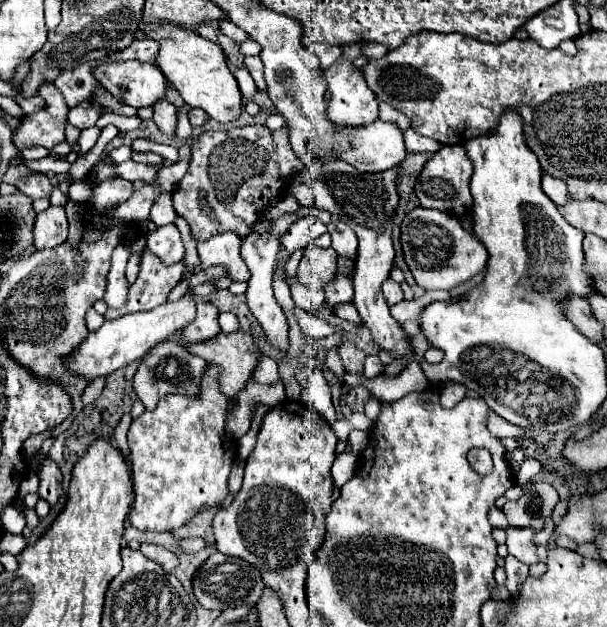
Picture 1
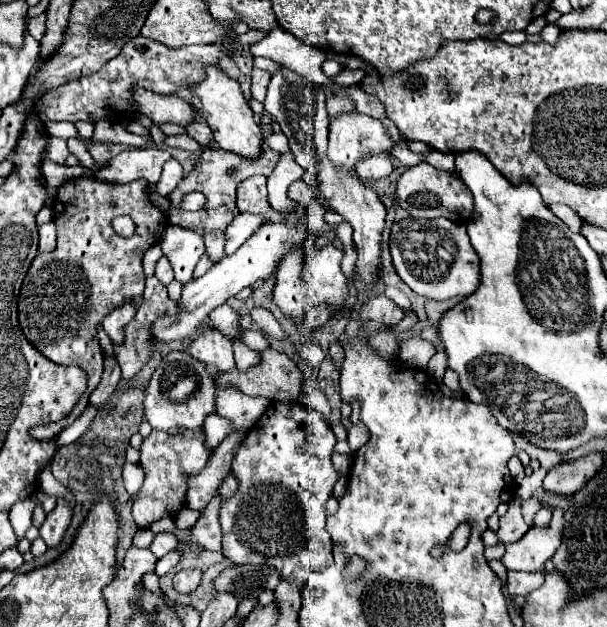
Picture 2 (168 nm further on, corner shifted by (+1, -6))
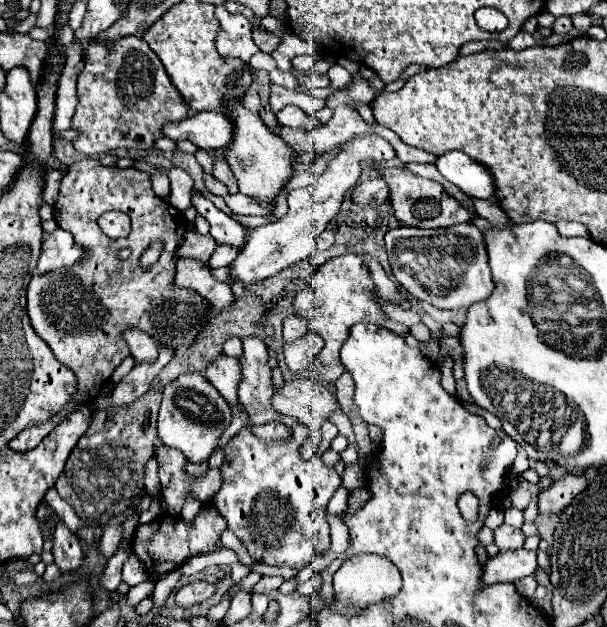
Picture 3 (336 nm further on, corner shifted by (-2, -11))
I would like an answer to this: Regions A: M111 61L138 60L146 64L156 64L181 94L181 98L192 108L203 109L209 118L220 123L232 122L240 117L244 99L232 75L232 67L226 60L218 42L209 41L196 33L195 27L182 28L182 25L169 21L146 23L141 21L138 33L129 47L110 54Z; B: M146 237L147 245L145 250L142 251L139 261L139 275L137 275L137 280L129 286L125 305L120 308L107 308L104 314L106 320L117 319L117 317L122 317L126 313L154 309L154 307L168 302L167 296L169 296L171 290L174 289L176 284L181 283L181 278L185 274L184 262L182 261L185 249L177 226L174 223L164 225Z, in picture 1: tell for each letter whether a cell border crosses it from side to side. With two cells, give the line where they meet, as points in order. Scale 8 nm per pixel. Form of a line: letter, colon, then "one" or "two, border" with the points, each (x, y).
A: two, border (135, 38), (147, 37), (158, 44), (155, 54), (156, 63)
B: two, border (146, 248), (164, 263), (174, 263), (181, 260)

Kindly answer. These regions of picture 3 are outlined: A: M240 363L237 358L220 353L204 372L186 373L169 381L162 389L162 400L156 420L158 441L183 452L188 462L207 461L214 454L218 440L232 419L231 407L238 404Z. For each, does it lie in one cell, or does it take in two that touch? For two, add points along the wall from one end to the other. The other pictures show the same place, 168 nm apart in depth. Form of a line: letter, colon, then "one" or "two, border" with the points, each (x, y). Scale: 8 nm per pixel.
A: two, border (202, 373), (217, 390), (232, 406)

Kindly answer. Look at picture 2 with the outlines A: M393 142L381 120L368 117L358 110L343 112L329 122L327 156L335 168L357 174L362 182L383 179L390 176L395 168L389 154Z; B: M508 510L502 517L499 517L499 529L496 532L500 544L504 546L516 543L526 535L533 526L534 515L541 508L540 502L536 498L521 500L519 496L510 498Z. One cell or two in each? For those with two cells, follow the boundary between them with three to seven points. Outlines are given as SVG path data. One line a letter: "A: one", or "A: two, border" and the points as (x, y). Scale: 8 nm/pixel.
A: two, border (388, 153), (384, 152), (364, 157), (355, 166), (355, 173)
B: two, border (521, 500), (522, 516), (530, 526)

